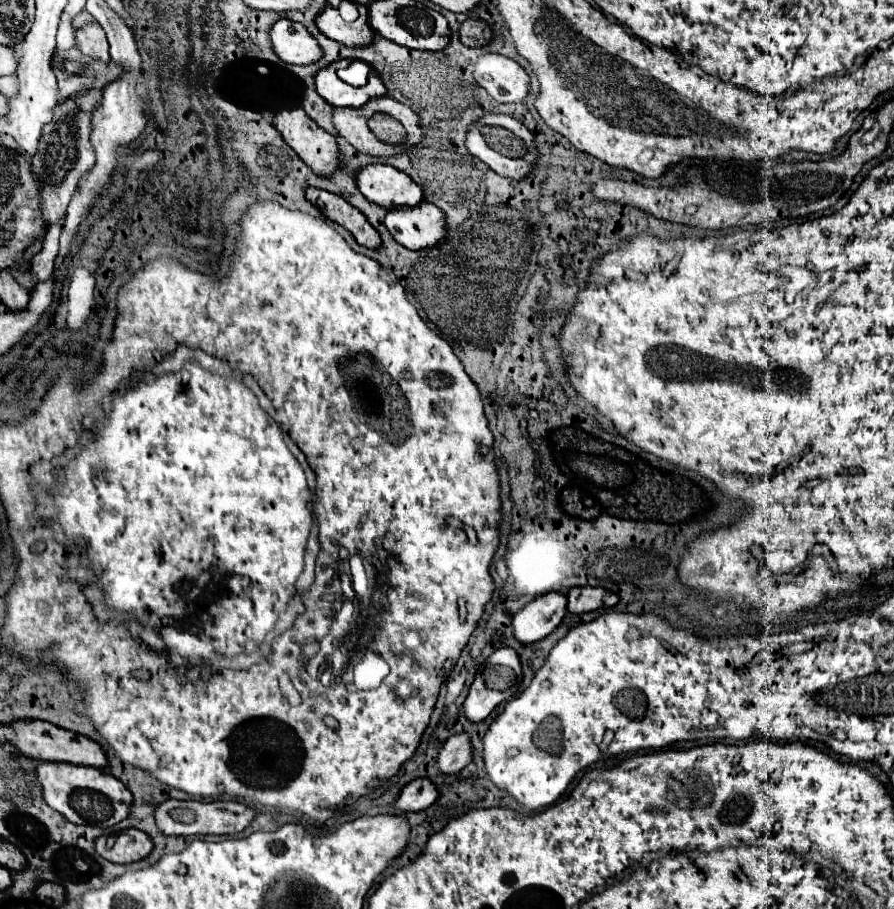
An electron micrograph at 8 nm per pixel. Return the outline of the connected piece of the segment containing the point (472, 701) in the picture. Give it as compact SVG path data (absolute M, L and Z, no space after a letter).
M476 673L474 683L464 701L464 713L470 721L484 721L494 711L494 707L506 701L510 695L512 695L510 691L488 689L481 674Z

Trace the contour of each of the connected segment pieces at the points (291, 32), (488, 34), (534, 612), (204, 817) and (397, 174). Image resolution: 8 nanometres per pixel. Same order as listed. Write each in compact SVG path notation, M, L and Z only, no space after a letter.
M280 19L274 23L270 37L276 55L286 63L310 65L322 59L324 55L318 41L308 33L308 29L302 23Z
M466 19L460 27L460 39L468 47L484 47L492 41L492 29L482 19Z
M562 591L546 593L528 603L514 615L514 635L520 643L534 643L550 635L566 615L566 595Z
M168 799L156 809L156 823L164 835L234 835L244 831L256 811L238 801L176 801Z
M368 165L358 173L358 187L362 195L384 207L416 207L424 201L420 185L416 185L406 173L390 165Z

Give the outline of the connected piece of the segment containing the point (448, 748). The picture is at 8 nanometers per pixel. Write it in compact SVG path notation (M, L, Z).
M468 733L452 735L438 753L438 767L442 773L458 773L472 761L472 741Z

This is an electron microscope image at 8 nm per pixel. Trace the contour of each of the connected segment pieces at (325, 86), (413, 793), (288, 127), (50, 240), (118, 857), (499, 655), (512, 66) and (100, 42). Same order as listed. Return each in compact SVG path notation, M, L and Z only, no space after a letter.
M340 61L340 63L332 63L330 67L322 69L316 75L316 87L318 93L334 107L360 107L370 99L376 97L384 97L386 95L386 85L384 81L378 77L376 71L370 73L370 79L366 85L362 87L352 87L348 83L344 83L336 69L340 67L348 67L352 61Z
M418 777L402 789L396 807L400 811L422 811L430 807L436 799L438 799L436 785L428 777Z
M300 107L278 111L274 127L318 177L328 177L340 169L336 137L318 127Z
M61 220L52 225L52 229L46 233L42 251L32 259L32 271L38 277L38 281L48 279L54 271L54 259L56 259L56 253L59 251L59 237L63 223L64 220Z
M126 829L116 837L114 847L106 845L106 837L96 839L96 851L112 863L134 863L150 855L154 849L152 839L140 829Z
M512 647L496 649L486 661L492 661L492 665L512 665L512 669L516 669L516 673L522 673L520 657L518 657L518 653Z
M486 53L480 57L474 77L500 103L518 103L530 91L530 75L504 55Z
M90 23L90 25L84 25L82 29L78 29L76 41L78 41L78 49L82 53L104 61L104 53L108 51L108 41L106 41L104 29L100 29L98 23Z

